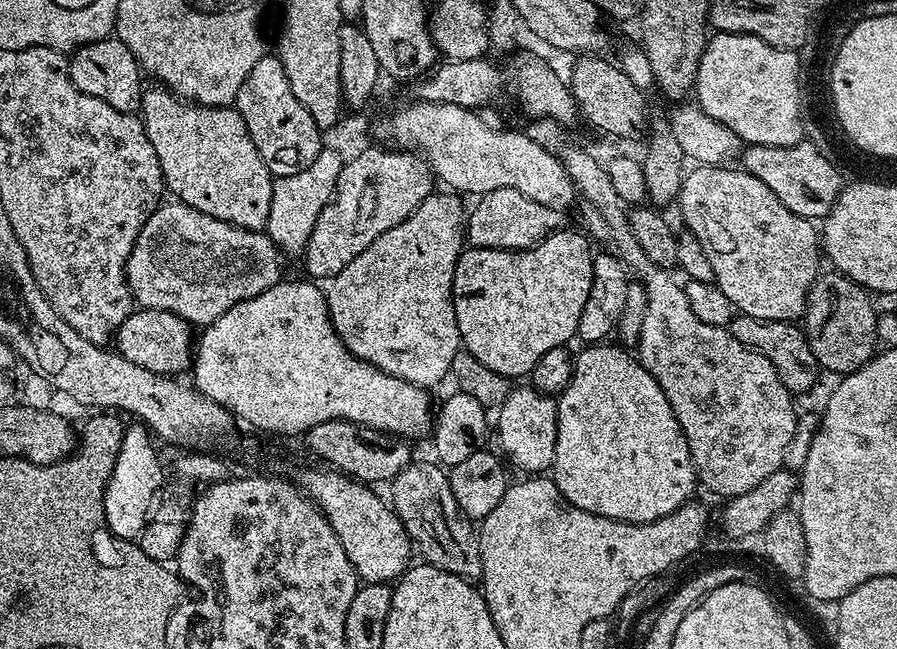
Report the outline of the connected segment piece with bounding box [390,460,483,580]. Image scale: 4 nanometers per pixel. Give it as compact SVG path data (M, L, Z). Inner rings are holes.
M411 461L390 482L390 488L390 506L425 563L467 580L476 580L483 575L473 525L462 517L450 490L447 471L439 463Z

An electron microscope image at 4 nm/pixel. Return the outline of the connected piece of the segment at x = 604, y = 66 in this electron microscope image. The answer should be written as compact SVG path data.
M584 54L572 68L570 87L579 115L583 119L585 116L598 131L605 132L608 136L632 136L640 131L643 133L649 123L648 112L644 109L645 93L636 88L630 78L626 78L619 63L612 61L611 64L604 58L600 54Z

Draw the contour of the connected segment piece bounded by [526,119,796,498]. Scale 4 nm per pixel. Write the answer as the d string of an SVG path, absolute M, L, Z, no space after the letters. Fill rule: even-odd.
M533 119L532 125L526 128L526 133L534 142L538 142L539 146L545 148L554 156L565 168L566 174L572 179L575 185L575 191L578 193L579 199L584 199L588 203L587 207L598 213L604 221L604 227L607 234L612 235L611 247L614 249L615 255L620 257L620 263L637 281L643 284L645 288L645 318L642 321L642 328L639 340L634 345L635 355L638 357L640 365L654 378L654 382L658 382L658 386L662 386L662 394L666 394L666 398L670 402L670 410L674 410L674 418L678 418L678 426L682 426L682 434L686 434L686 442L690 450L690 458L692 464L696 467L696 478L701 485L704 484L716 496L724 496L723 498L731 498L738 494L746 494L746 490L754 490L754 486L758 486L758 482L764 481L765 478L770 478L770 474L774 474L778 469L785 467L784 459L788 456L788 447L792 444L792 439L796 436L796 408L792 405L794 400L793 393L786 390L786 386L782 386L782 378L778 378L778 374L774 370L774 366L770 366L770 362L766 358L762 358L762 354L758 354L754 350L750 350L746 346L742 346L742 342L738 342L738 338L734 338L728 332L727 328L719 328L718 326L706 326L706 322L694 315L694 310L690 310L690 302L686 302L686 294L682 287L681 281L671 280L668 277L667 271L661 270L654 262L650 262L650 258L646 258L646 254L642 254L642 246L638 246L638 242L634 238L634 234L630 230L628 215L626 213L626 205L622 202L622 198L618 198L618 193L614 191L613 184L610 183L610 174L607 167L603 163L600 164L587 152L584 148L578 148L571 144L564 137L566 132L565 125L560 124L556 120L538 120Z

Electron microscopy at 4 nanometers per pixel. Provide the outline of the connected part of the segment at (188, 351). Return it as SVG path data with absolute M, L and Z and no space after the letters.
M141 307L130 312L116 331L120 355L156 375L180 376L191 369L194 360L194 330L188 320L175 312Z

